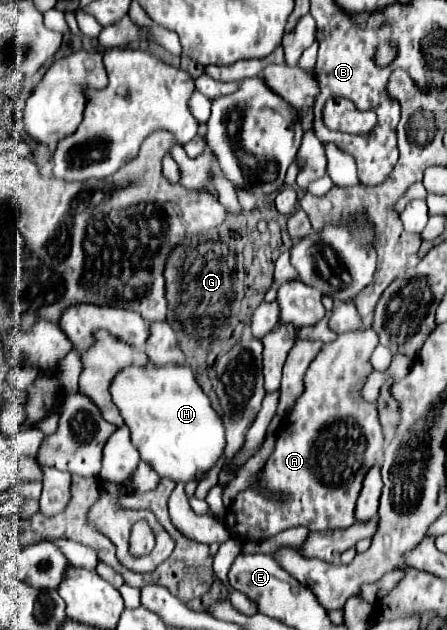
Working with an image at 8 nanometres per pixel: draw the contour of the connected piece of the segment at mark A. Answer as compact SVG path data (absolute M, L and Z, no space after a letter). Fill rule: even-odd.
M369 326L361 332L341 334L335 342L329 342L321 348L321 352L315 356L315 360L309 364L305 372L305 388L301 396L295 400L293 408L281 418L275 448L259 472L259 482L265 484L265 490L269 494L281 496L281 500L265 496L259 488L247 488L239 492L227 508L223 520L231 536L259 542L293 526L305 526L309 530L345 530L357 522L355 502L361 492L363 478L373 466L381 464L385 444L383 430L379 424L377 402L367 402L361 396L363 384L367 376L373 372L369 358L377 344L379 338Z

